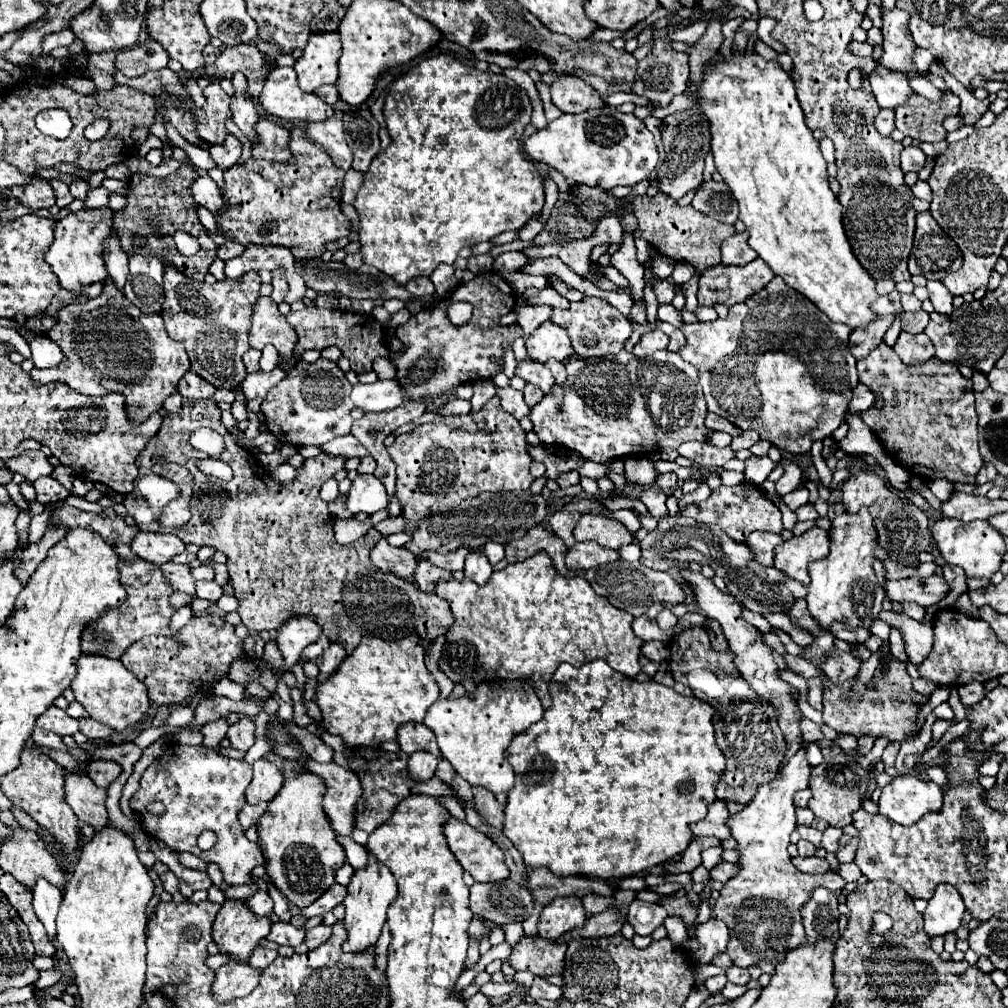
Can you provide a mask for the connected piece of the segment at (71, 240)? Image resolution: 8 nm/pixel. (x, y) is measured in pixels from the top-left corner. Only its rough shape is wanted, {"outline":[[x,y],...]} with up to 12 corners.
{"outline":[[112,211],[56,221],[46,263],[68,291],[106,277]]}

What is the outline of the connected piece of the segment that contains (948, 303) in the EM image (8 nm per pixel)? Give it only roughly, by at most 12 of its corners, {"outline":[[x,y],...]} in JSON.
{"outline":[[930,279],[926,289],[938,313],[948,315],[952,295],[944,289],[942,281]]}

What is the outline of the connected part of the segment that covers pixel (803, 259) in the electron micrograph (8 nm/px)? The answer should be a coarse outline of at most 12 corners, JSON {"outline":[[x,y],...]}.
{"outline":[[740,53],[698,105],[748,245],[834,323],[878,317],[790,75]]}

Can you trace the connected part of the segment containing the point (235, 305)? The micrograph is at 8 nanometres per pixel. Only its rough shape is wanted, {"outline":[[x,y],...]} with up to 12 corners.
{"outline":[[164,263],[162,317],[192,371],[214,387],[246,377],[258,273],[204,283]]}

